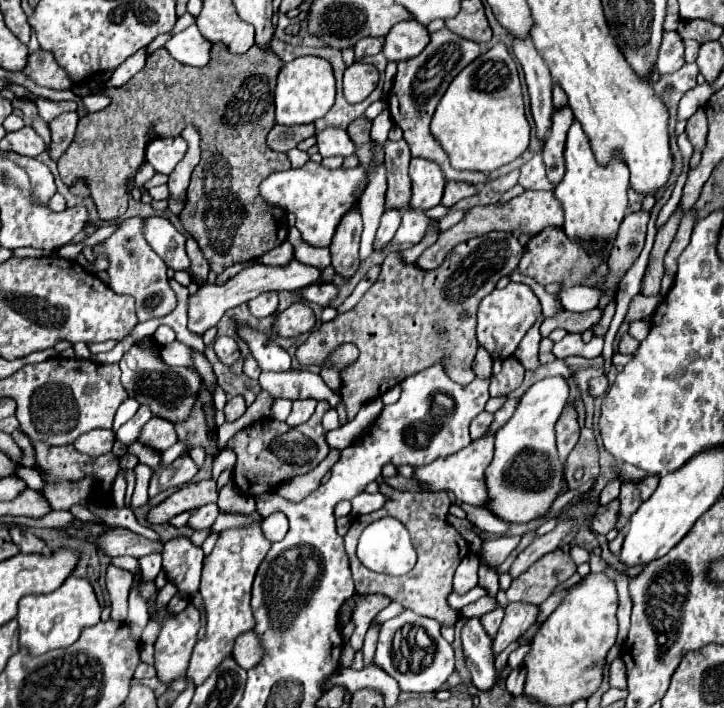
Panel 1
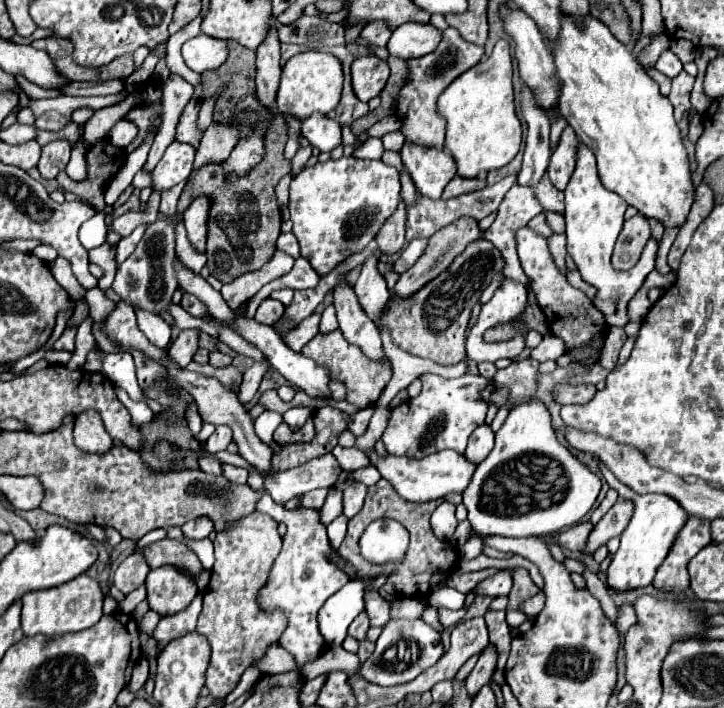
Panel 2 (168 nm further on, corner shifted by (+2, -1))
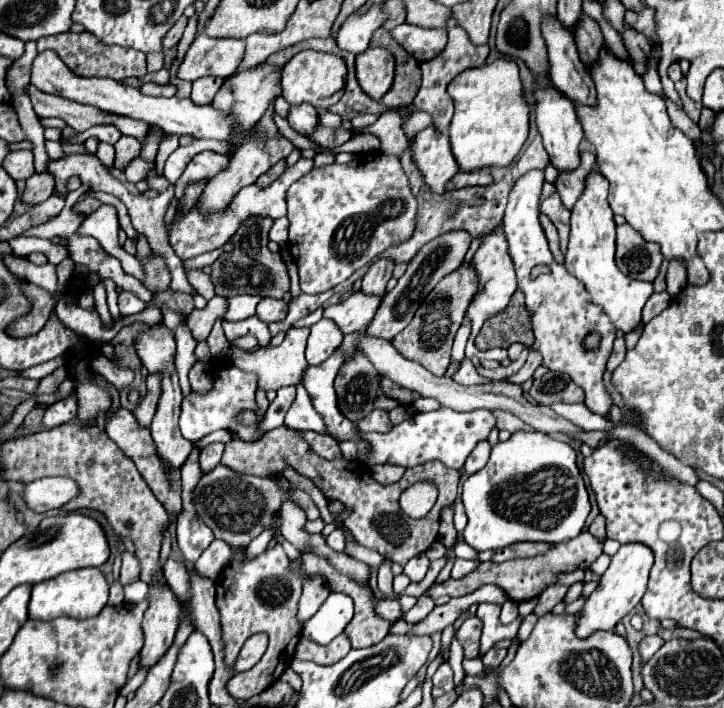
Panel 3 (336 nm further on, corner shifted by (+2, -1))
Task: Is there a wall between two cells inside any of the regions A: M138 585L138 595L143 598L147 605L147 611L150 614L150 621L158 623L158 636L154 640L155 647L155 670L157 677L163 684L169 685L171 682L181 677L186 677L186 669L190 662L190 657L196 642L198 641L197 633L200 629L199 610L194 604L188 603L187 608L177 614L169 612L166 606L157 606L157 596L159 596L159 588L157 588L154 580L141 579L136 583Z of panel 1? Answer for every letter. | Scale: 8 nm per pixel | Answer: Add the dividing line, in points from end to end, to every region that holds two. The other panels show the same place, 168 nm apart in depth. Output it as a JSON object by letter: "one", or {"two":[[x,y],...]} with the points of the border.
{"A":"one"}

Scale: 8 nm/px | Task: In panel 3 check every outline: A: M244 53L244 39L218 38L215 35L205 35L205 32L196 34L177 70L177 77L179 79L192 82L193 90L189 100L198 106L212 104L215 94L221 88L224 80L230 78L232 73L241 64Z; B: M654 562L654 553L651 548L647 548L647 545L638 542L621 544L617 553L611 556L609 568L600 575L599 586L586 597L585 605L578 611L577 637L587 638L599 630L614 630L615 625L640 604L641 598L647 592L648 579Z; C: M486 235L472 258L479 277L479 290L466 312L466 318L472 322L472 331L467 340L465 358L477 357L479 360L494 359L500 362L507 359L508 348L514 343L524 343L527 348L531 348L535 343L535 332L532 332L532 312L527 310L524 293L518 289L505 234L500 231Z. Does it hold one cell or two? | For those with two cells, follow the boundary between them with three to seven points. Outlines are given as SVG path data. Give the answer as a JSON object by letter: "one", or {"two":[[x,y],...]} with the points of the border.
{"A":{"two":[[224,79],[216,75],[205,75],[191,81]]},"B":"one","C":{"two":[[517,287],[510,297],[507,306],[483,323],[473,342],[478,349],[507,348]]}}

